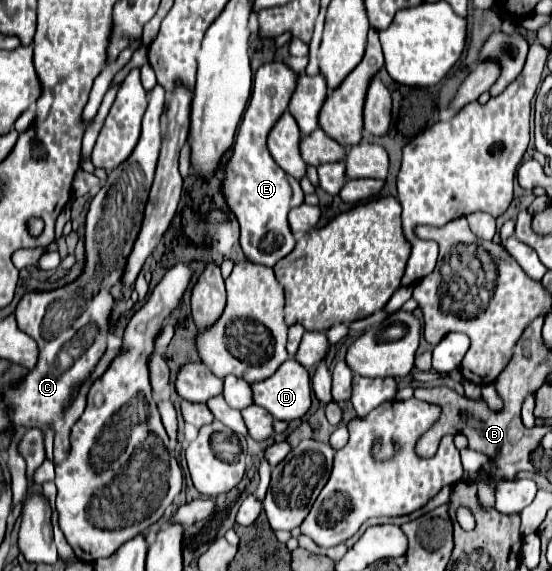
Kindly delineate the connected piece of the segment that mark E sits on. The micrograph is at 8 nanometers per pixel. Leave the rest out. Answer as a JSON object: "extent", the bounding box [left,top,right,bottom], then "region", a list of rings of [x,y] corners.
{"extent":[223,61,305,267],"region":[[[279,61],[261,65],[257,69],[253,79],[253,93],[239,125],[231,157],[227,159],[227,175],[223,181],[223,195],[241,225],[241,249],[245,257],[267,267],[273,267],[281,257],[293,251],[297,241],[287,223],[287,215],[305,201],[299,181],[287,175],[267,151],[267,135],[279,117],[287,111],[297,77],[299,73]]]}

